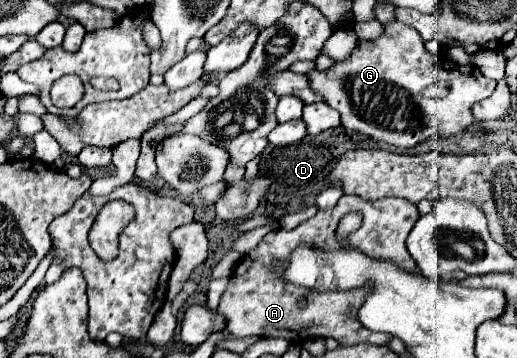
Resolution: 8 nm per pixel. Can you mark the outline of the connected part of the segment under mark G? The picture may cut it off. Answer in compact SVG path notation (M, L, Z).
M392 20L384 24L384 34L380 38L358 40L356 48L344 62L334 62L324 72L314 68L306 76L312 90L318 92L328 106L340 112L344 128L400 148L412 148L434 134L462 134L476 122L470 106L488 98L496 88L496 82L486 78L478 68L450 62L448 96L436 100L420 96L420 90L440 80L440 74L442 64L438 62L438 56L426 52L420 34L414 28Z

